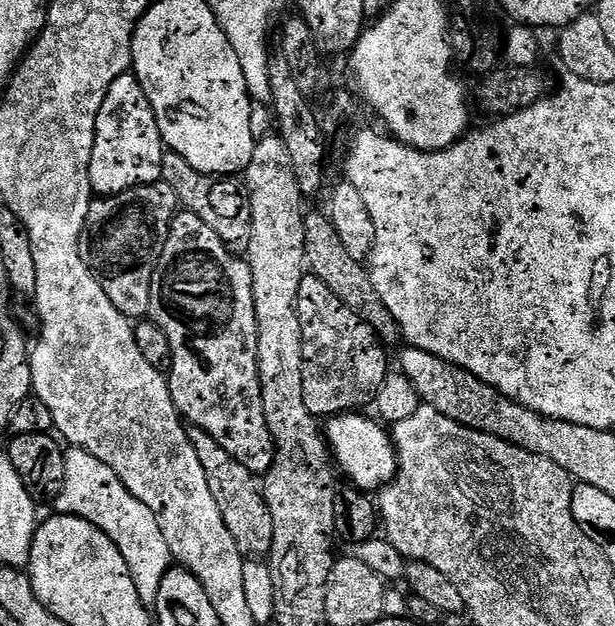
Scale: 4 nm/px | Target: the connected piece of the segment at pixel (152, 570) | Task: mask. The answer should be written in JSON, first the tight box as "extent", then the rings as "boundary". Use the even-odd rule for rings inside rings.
{"extent":[55,447,175,586],"boundary":[[[70,447],[66,451],[63,490],[56,498],[55,507],[62,516],[78,516],[103,530],[103,534],[107,534],[107,538],[115,542],[119,554],[123,554],[123,562],[127,562],[131,582],[138,586],[164,585],[165,578],[172,569],[169,567],[174,567],[175,561],[162,531],[159,530],[155,514],[127,490],[110,466],[99,461],[94,454],[77,447]]]}

